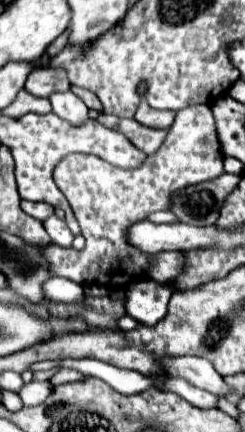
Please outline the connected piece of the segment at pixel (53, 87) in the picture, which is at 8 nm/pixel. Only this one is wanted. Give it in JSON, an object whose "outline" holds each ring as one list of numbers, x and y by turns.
{"outline":[[36,67,28,75,24,89,34,97,50,97,56,91,68,91,70,89,70,81,68,81,64,69]]}

